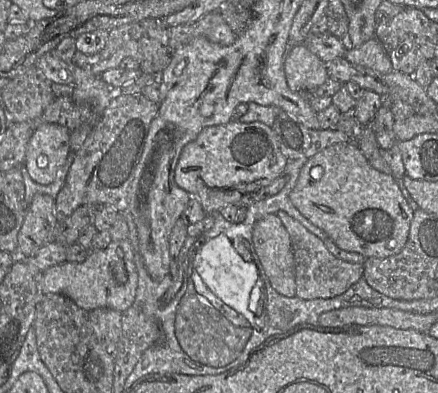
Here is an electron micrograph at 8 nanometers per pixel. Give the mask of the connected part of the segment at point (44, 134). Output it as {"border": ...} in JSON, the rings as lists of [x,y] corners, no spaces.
{"border":[[[43,123],[35,130],[24,161],[33,181],[49,185],[56,179],[70,153],[70,133],[68,128],[55,123]]]}

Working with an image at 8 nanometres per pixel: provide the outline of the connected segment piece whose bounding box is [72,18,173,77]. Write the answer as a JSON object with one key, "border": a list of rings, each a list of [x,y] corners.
{"border":[[[150,18],[109,31],[107,42],[102,50],[92,55],[85,55],[77,50],[72,62],[90,74],[101,77],[107,70],[120,67],[122,60],[130,57],[139,63],[139,69],[143,74],[160,75],[169,65],[172,54],[168,26],[163,19]]]}

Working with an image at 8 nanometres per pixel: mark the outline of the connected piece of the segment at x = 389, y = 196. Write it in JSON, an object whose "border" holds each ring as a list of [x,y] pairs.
{"border":[[[354,141],[332,145],[317,153],[313,157],[309,158],[300,169],[296,184],[289,194],[289,200],[307,221],[325,232],[327,237],[331,239],[340,249],[347,252],[357,252],[364,258],[386,258],[399,253],[408,239],[410,223],[413,218],[413,211],[406,200],[403,198],[401,189],[399,189],[395,178],[392,175],[382,173],[371,167]]]}

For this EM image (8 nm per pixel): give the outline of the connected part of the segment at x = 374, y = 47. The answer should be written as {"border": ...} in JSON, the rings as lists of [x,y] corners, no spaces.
{"border":[[[371,38],[358,47],[348,48],[344,58],[381,73],[393,71],[392,63],[382,44],[375,38]]]}

